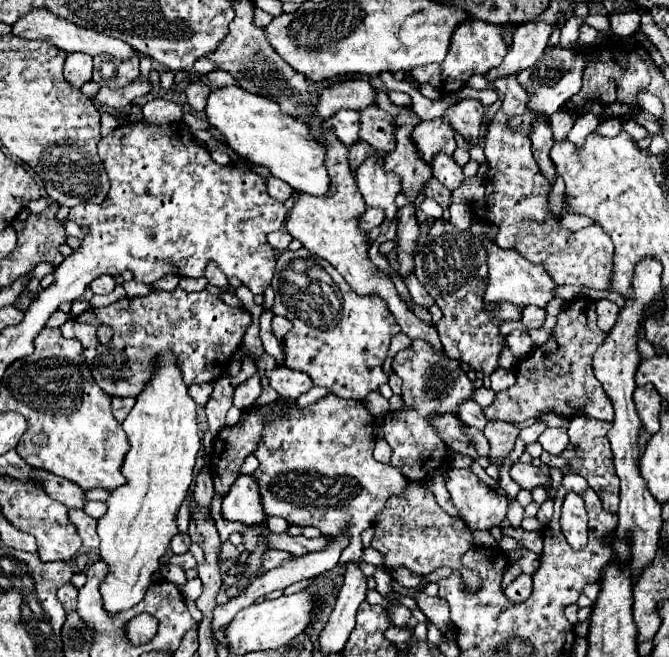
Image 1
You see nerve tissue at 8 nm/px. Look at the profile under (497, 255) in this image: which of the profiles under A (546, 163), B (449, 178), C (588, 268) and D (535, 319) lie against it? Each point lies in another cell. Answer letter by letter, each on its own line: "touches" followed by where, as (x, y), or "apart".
A: apart
B: apart
C: touches (528, 259)
D: touches (534, 305)

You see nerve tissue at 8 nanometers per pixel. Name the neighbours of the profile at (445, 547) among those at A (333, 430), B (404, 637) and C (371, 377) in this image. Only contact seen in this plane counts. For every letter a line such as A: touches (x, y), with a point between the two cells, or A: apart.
A: touches (387, 501)
B: apart
C: apart

